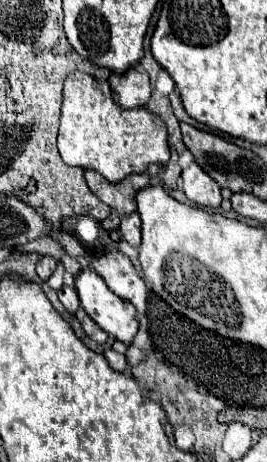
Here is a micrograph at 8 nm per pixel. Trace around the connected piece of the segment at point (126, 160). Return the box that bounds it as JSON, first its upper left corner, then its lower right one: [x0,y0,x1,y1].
[58,72,170,182]

